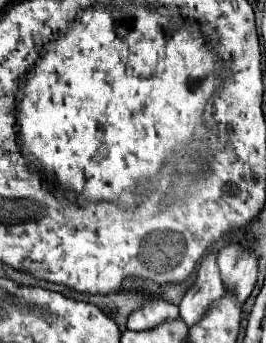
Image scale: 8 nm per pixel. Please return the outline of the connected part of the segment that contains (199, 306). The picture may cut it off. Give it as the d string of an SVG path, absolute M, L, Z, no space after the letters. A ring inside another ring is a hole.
M209 253L203 257L199 269L197 269L197 279L193 285L187 289L179 303L179 313L183 321L191 327L195 325L205 311L211 307L213 301L221 299L225 295L223 281L219 277L219 267L217 267L217 255Z

